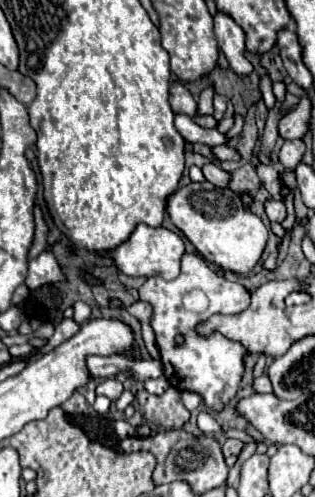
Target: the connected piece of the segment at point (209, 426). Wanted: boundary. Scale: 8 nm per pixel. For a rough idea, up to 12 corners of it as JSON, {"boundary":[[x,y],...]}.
{"boundary":[[199,414],[197,426],[204,433],[221,431],[208,414]]}

